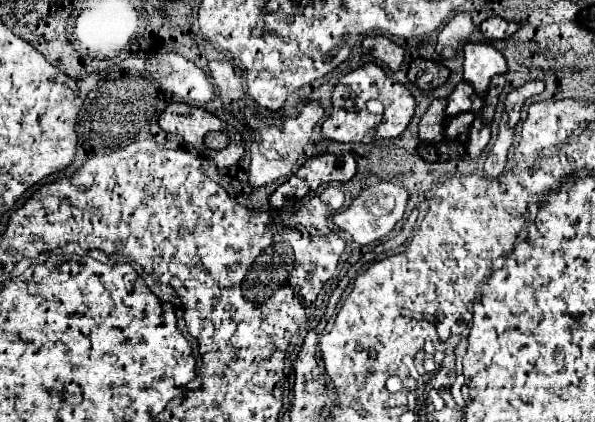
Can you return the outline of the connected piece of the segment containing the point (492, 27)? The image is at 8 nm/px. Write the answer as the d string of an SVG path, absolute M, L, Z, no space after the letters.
M493 16L493 18L487 18L485 22L481 22L479 30L487 40L505 40L505 38L513 36L519 30L519 26L515 22L507 22L503 18Z

